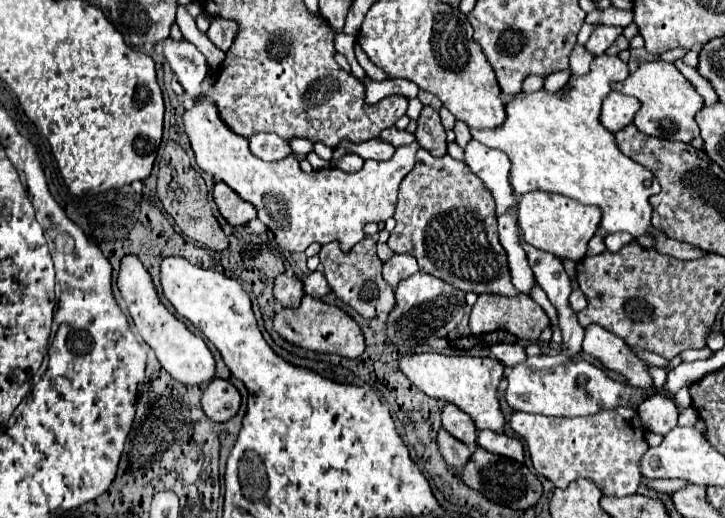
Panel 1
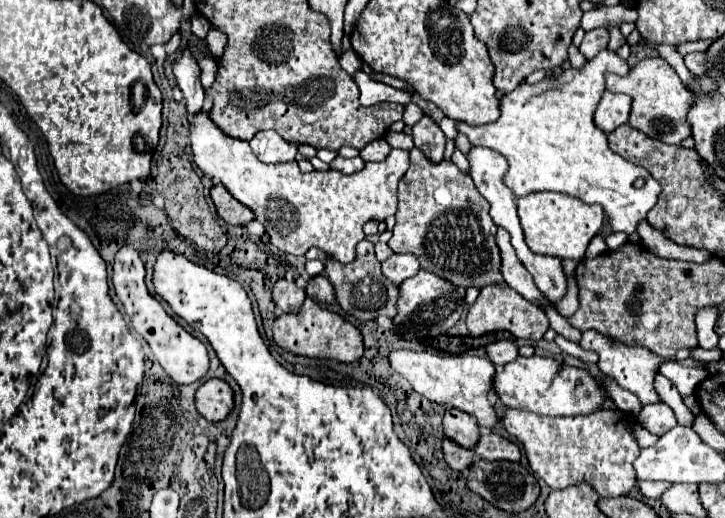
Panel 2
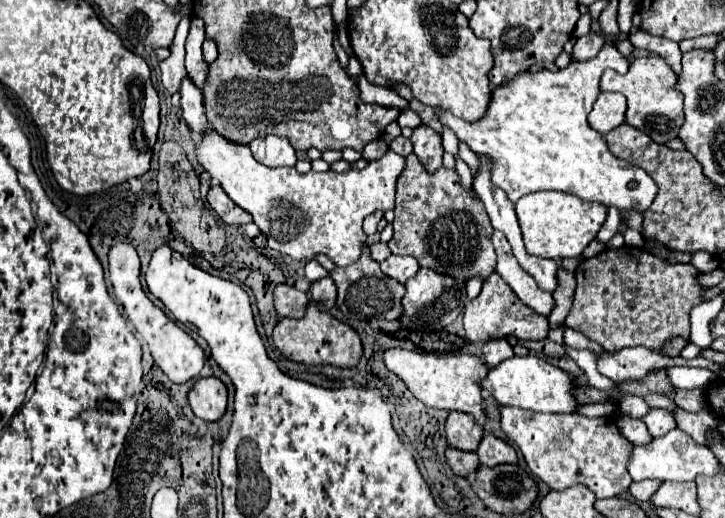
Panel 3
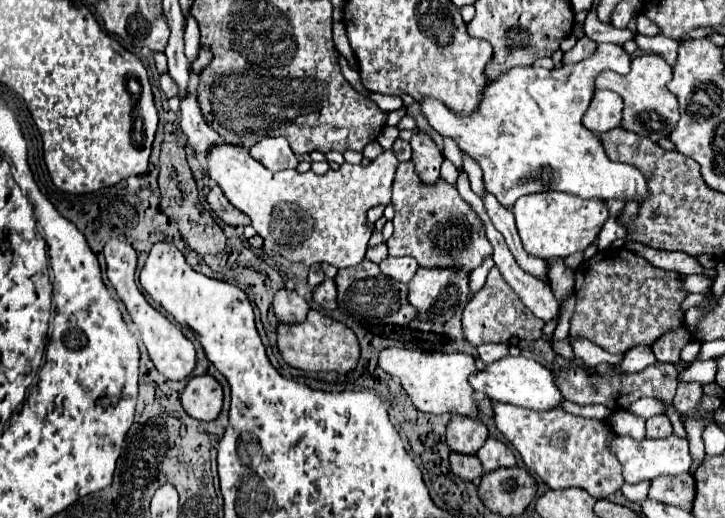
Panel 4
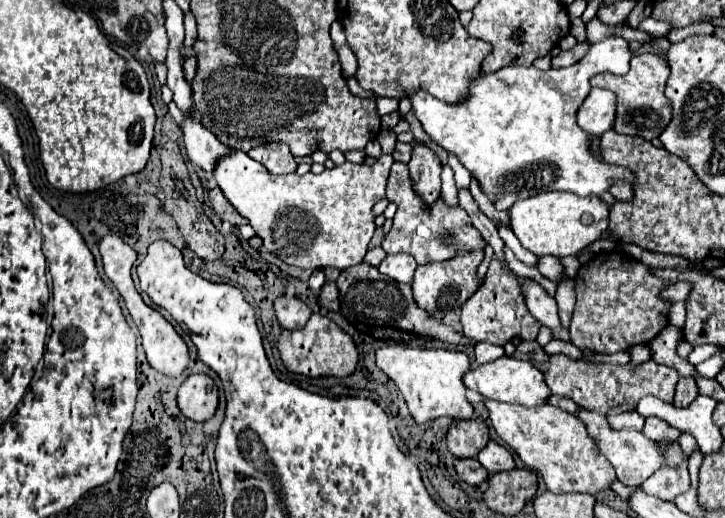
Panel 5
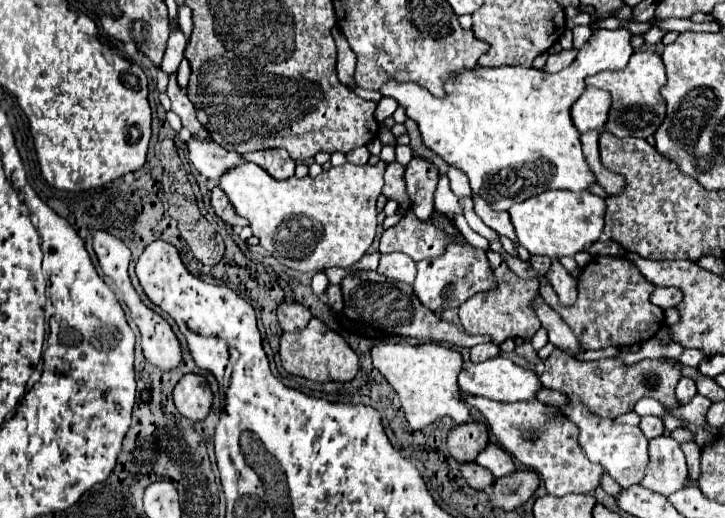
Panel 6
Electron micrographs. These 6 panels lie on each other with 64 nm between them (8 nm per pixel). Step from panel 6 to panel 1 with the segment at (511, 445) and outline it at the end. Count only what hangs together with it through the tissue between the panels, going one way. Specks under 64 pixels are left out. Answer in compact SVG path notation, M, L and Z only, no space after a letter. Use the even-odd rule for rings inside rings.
M614 408L592 416L550 418L528 412L514 412L508 420L510 428L526 440L534 470L548 478L556 488L568 488L578 478L596 482L604 496L630 496L640 486L640 456L648 450L644 428L634 408Z

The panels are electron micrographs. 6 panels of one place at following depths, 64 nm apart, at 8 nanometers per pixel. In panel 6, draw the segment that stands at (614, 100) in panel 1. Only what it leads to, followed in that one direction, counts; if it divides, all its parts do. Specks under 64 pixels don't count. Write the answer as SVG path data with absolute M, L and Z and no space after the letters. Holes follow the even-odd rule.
M586 86L584 94L570 108L572 124L576 126L578 132L588 132L588 130L602 132L604 120L608 118L608 108L610 108L608 92L594 86Z

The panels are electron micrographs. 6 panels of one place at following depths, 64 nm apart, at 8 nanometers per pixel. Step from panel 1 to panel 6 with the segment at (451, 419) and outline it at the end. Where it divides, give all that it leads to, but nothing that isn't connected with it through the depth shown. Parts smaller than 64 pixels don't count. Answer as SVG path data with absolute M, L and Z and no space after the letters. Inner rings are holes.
M466 422L454 426L448 434L448 452L460 464L474 462L488 444L488 428L482 422Z

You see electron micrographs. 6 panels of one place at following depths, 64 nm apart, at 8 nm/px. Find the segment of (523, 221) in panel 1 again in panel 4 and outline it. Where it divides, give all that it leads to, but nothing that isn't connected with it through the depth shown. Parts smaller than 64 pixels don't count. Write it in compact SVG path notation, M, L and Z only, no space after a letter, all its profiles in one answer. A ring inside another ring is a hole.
M538 192L528 194L512 206L516 228L522 240L522 246L528 254L538 258L566 258L574 252L586 250L596 242L602 226L608 220L608 206L604 200L582 200L580 196L564 194L564 192Z

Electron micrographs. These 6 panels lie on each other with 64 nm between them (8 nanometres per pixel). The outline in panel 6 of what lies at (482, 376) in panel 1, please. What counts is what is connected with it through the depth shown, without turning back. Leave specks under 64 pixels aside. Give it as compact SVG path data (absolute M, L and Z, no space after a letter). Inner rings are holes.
M380 341L372 350L374 368L386 378L400 398L402 410L412 430L420 430L440 416L450 416L456 424L468 422L468 408L462 400L456 400L454 394L460 390L456 376L462 368L460 352L440 346L440 344L408 344L397 341Z

